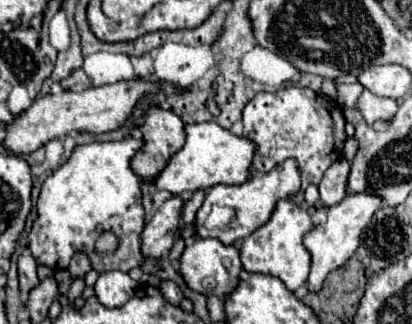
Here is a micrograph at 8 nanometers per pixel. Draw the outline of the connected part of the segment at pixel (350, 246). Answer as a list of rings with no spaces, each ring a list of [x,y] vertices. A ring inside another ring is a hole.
[[[360,192],[360,194],[348,194],[342,202],[338,202],[336,206],[328,208],[328,218],[324,224],[314,226],[306,236],[304,236],[304,246],[308,248],[308,252],[312,254],[312,270],[308,276],[308,288],[312,292],[318,292],[324,278],[344,266],[356,252],[358,244],[360,244],[360,236],[364,232],[364,228],[372,222],[374,214],[382,208],[382,198],[376,194],[368,194],[368,192]]]

